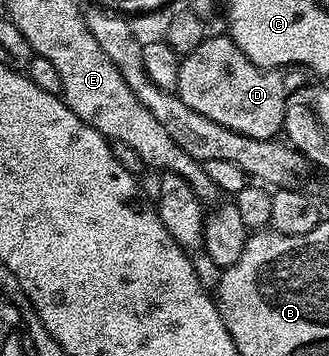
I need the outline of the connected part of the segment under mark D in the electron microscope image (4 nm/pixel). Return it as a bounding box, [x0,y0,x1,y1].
[177,36,289,138]

